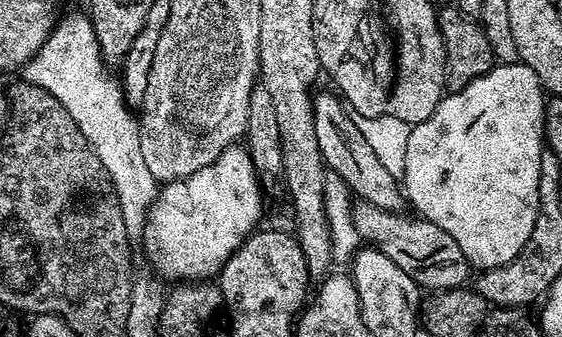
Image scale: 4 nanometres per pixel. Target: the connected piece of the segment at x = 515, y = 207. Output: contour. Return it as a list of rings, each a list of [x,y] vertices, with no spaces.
[[[521,61],[517,63],[504,63],[495,65],[483,76],[476,77],[466,87],[458,92],[449,92],[448,99],[454,102],[454,107],[439,105],[435,111],[422,123],[415,123],[410,128],[408,137],[408,149],[406,150],[406,173],[404,176],[404,195],[415,207],[417,214],[421,218],[432,221],[434,225],[440,225],[456,245],[460,245],[460,253],[471,265],[471,268],[481,269],[482,271],[492,270],[494,267],[508,265],[510,261],[517,257],[517,254],[523,249],[525,242],[532,233],[533,226],[536,223],[537,207],[540,201],[540,159],[544,148],[544,132],[542,126],[546,120],[546,100],[542,82],[528,69],[528,65]]]

